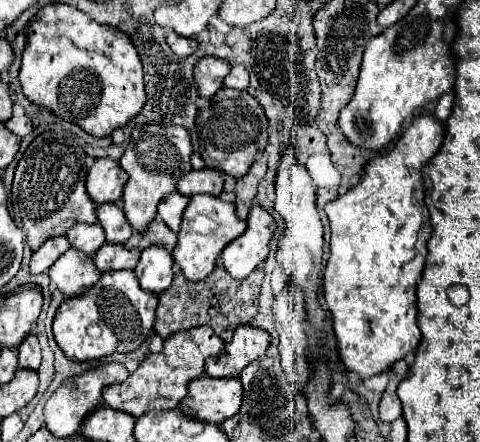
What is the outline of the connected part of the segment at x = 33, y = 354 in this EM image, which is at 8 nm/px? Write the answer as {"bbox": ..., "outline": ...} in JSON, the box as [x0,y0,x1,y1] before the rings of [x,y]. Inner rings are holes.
{"bbox":[19,335,41,371],"outline":[[[35,335],[27,337],[27,341],[23,341],[23,345],[19,347],[19,367],[21,369],[31,369],[37,371],[41,365],[41,349],[39,349],[39,341]]]}

